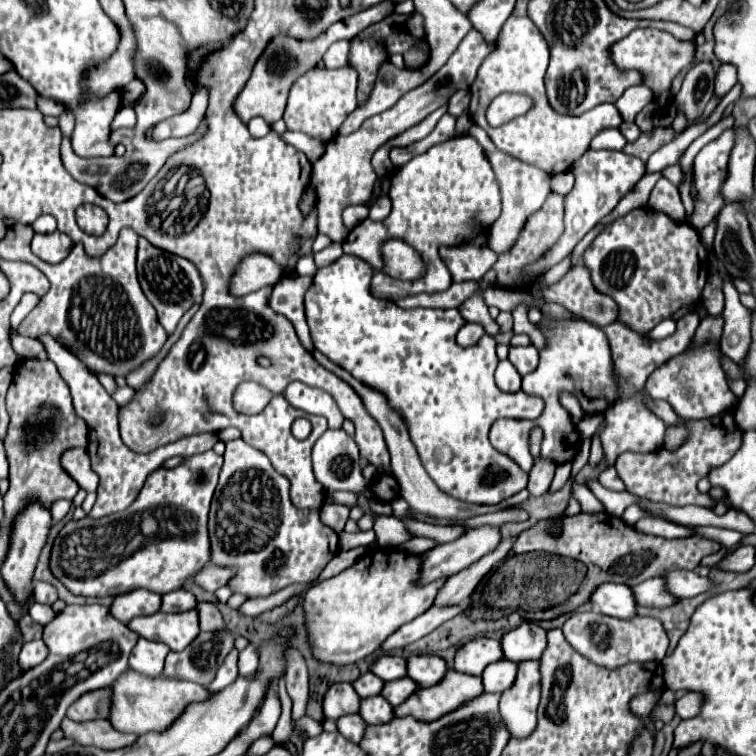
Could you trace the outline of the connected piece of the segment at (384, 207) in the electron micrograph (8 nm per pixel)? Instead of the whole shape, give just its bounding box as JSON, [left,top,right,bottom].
[370,197,390,221]

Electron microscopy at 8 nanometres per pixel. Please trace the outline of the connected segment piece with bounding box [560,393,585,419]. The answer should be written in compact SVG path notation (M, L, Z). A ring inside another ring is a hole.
M564 393L564 395L560 395L560 401L562 401L562 405L570 411L572 417L576 417L576 419L582 419L582 417L584 417L584 411L580 409L580 403L578 403L578 399L576 399L574 395Z

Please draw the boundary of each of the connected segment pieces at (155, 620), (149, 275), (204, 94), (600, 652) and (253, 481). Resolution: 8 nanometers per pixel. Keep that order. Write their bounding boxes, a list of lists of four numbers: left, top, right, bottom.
[[128,611,200,651],[138,237,204,333],[152,87,208,141],[562,613,668,669],[208,439,340,597]]

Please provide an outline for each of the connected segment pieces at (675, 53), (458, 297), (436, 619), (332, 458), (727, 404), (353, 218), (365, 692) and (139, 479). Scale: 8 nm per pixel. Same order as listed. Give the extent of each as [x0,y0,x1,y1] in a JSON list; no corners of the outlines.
[[612,29,694,101],[396,281,478,309],[382,605,468,651],[312,429,372,513],[644,343,738,419],[344,205,369,231],[352,673,384,697],[38,335,218,519]]

